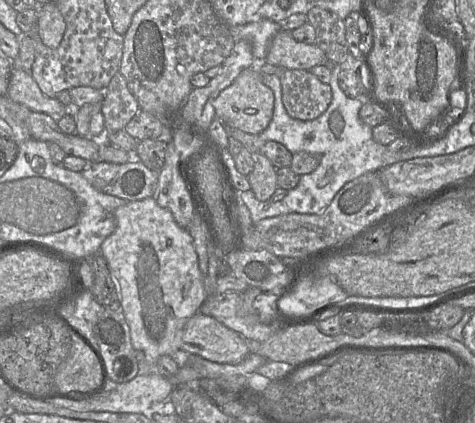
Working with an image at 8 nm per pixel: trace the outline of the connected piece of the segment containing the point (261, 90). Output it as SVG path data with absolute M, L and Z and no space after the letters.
M257 66L242 71L233 83L214 100L216 118L227 128L234 128L248 134L258 134L269 125L274 110L274 93L261 79Z

